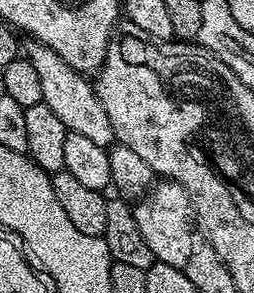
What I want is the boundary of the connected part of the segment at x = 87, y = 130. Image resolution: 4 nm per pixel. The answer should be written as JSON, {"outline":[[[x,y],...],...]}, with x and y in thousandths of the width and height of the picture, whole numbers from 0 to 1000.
{"outline":[[[126,140],[110,154],[102,198],[126,215],[154,266],[165,352],[236,403],[264,447],[319,454],[331,468],[417,502],[445,498],[457,478],[437,413],[343,259],[319,242],[283,235],[232,184],[209,181],[205,167],[189,167],[173,150]]]}

